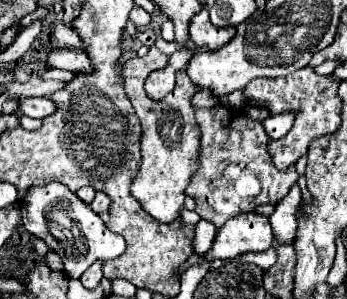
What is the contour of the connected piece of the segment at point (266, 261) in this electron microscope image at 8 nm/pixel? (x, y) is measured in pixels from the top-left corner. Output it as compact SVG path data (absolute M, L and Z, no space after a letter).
M272 246L264 252L249 252L227 262L239 261L242 263L253 263L263 270L267 270L277 260L275 248Z

